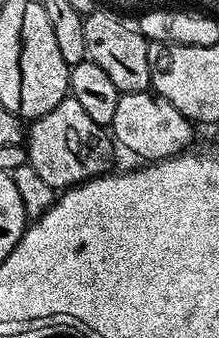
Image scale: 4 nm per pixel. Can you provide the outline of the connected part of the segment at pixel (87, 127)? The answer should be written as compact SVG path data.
M68 95L49 114L41 114L41 118L30 121L25 132L27 163L37 170L38 176L49 182L56 190L66 190L76 184L84 184L94 176L102 176L112 171L111 159L117 153L117 144L102 124L93 122L81 102Z

